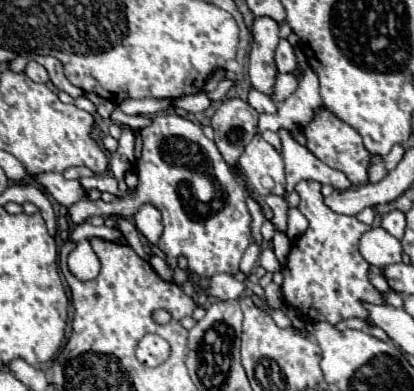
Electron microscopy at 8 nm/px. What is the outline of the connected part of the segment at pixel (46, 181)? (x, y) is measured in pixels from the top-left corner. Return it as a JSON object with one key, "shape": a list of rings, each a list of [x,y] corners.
{"shape":[[[47,172],[43,176],[35,176],[33,180],[37,184],[41,184],[43,188],[47,188],[51,192],[51,196],[63,206],[71,206],[71,204],[87,198],[87,190],[79,184],[79,180],[67,180],[63,174]]]}

